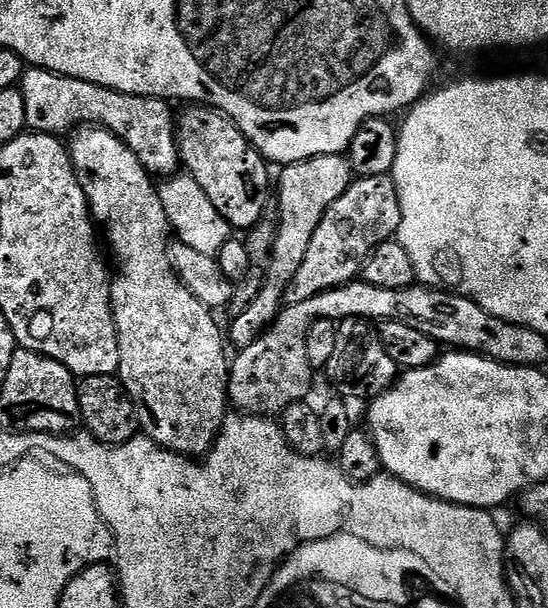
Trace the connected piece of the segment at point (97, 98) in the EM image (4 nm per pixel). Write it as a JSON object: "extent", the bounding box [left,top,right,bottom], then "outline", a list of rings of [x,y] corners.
{"extent":[20,68,179,176],"outline":[[[37,68],[23,73],[20,89],[26,124],[31,131],[66,136],[79,128],[100,126],[103,130],[111,130],[152,176],[170,176],[179,169],[176,114],[170,111],[169,101],[121,94],[100,84],[88,84],[88,80],[76,80]]]}

